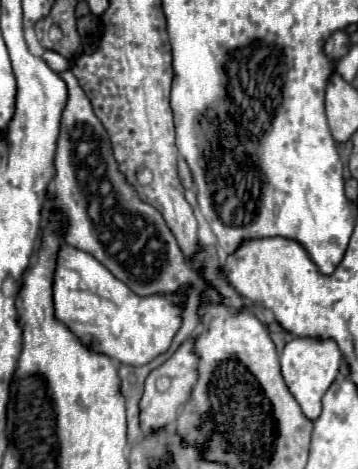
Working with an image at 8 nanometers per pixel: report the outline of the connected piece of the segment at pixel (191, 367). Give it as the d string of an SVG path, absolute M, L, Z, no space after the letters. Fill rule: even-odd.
M189 337L161 367L157 367L149 373L149 377L145 381L145 393L143 393L143 399L141 399L141 429L143 429L143 435L149 435L153 429L175 423L179 409L191 397L191 387L195 385L195 379L199 377L197 375L197 361L199 359L195 355L195 337ZM159 377L169 377L167 391L159 391L155 387Z

